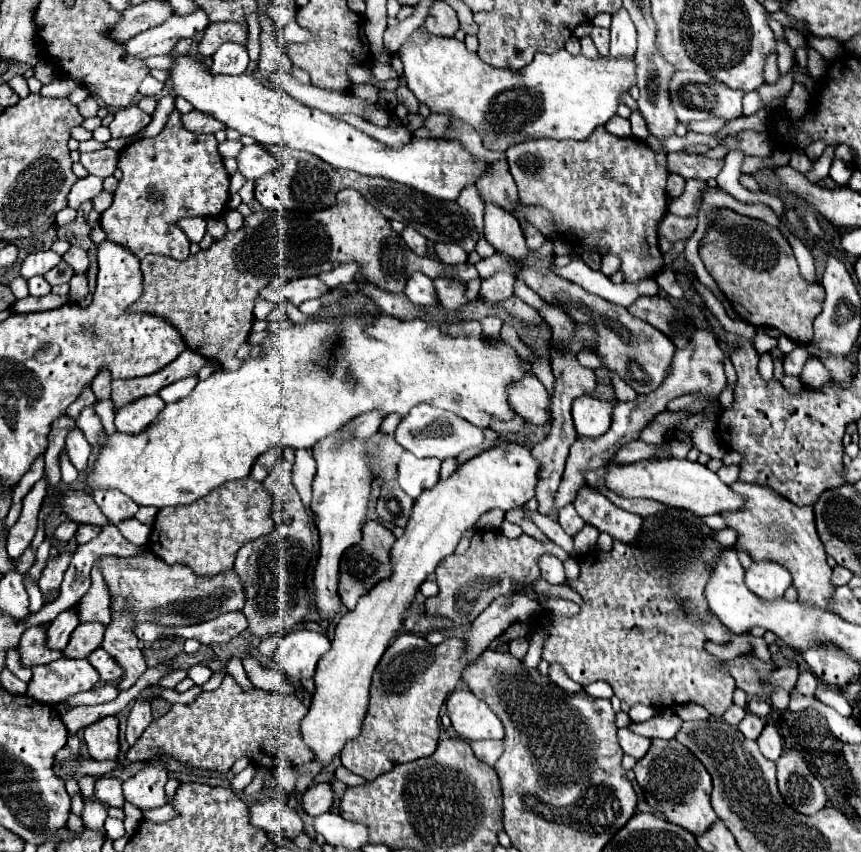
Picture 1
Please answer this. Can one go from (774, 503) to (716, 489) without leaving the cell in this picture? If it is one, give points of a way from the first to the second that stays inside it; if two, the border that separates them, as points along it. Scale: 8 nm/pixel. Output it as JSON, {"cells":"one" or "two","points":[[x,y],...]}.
{"cells":"two","points":[[722,515],[726,512],[742,511],[745,508],[745,497],[742,494],[738,494],[738,492],[734,492],[730,485]]}

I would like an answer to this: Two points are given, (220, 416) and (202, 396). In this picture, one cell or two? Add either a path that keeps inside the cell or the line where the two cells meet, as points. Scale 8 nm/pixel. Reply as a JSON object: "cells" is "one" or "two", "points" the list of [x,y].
{"cells":"one","points":[[212,405]]}

